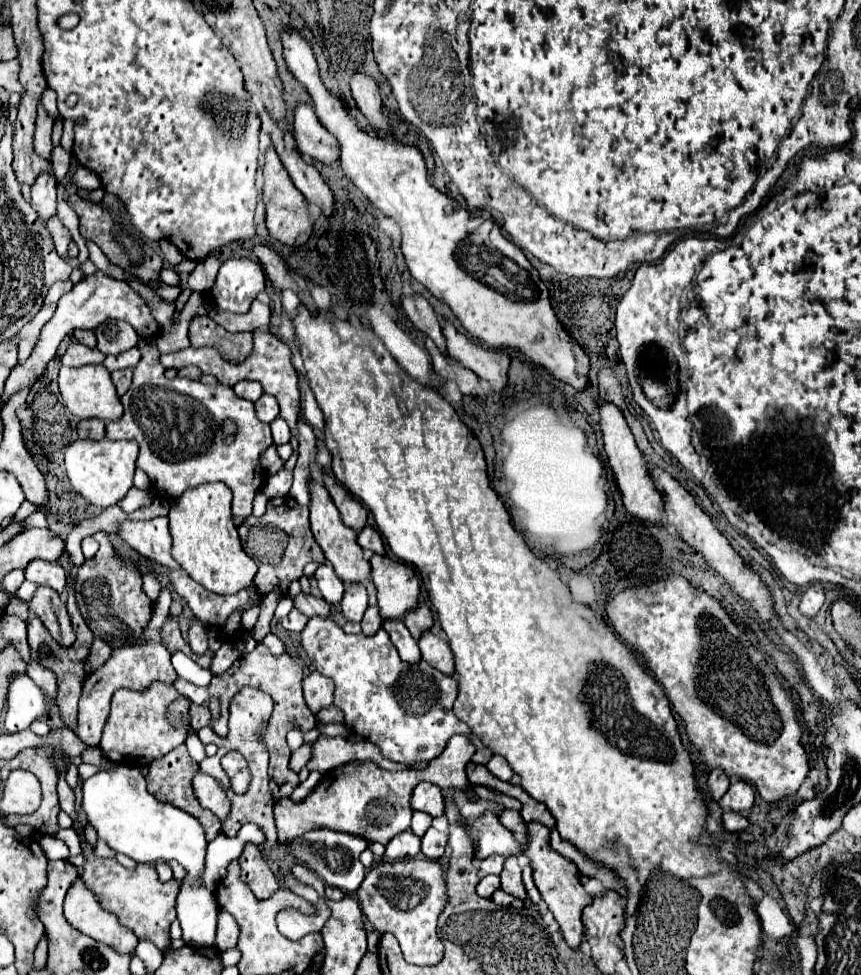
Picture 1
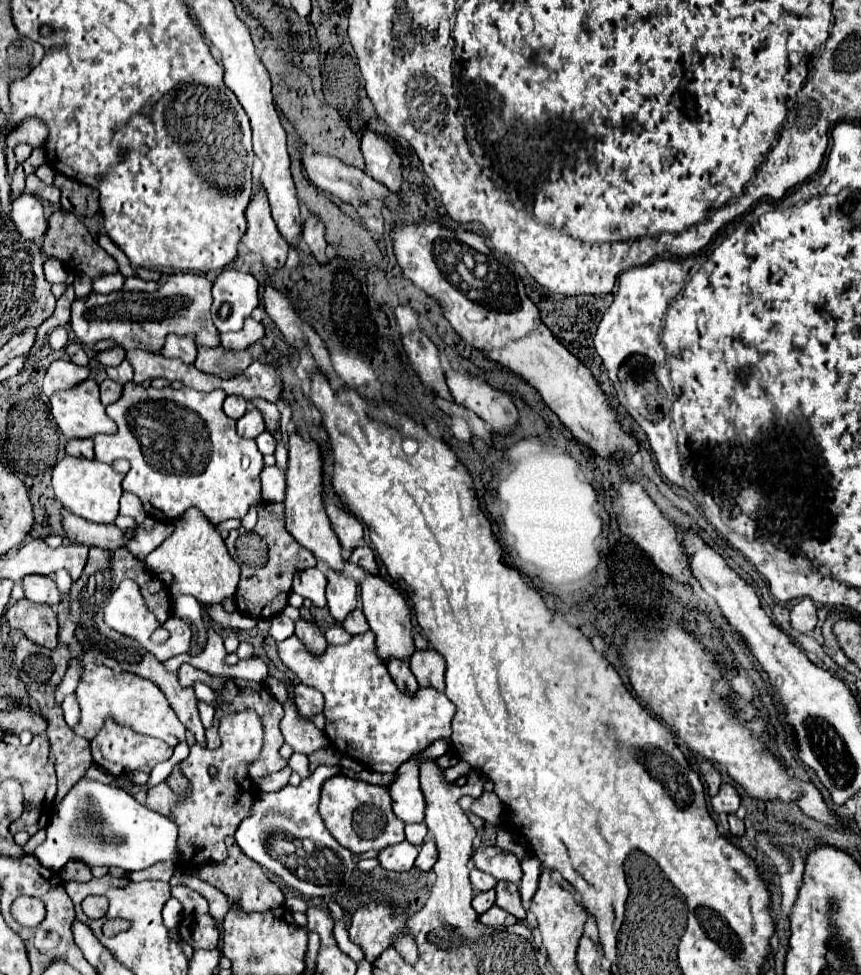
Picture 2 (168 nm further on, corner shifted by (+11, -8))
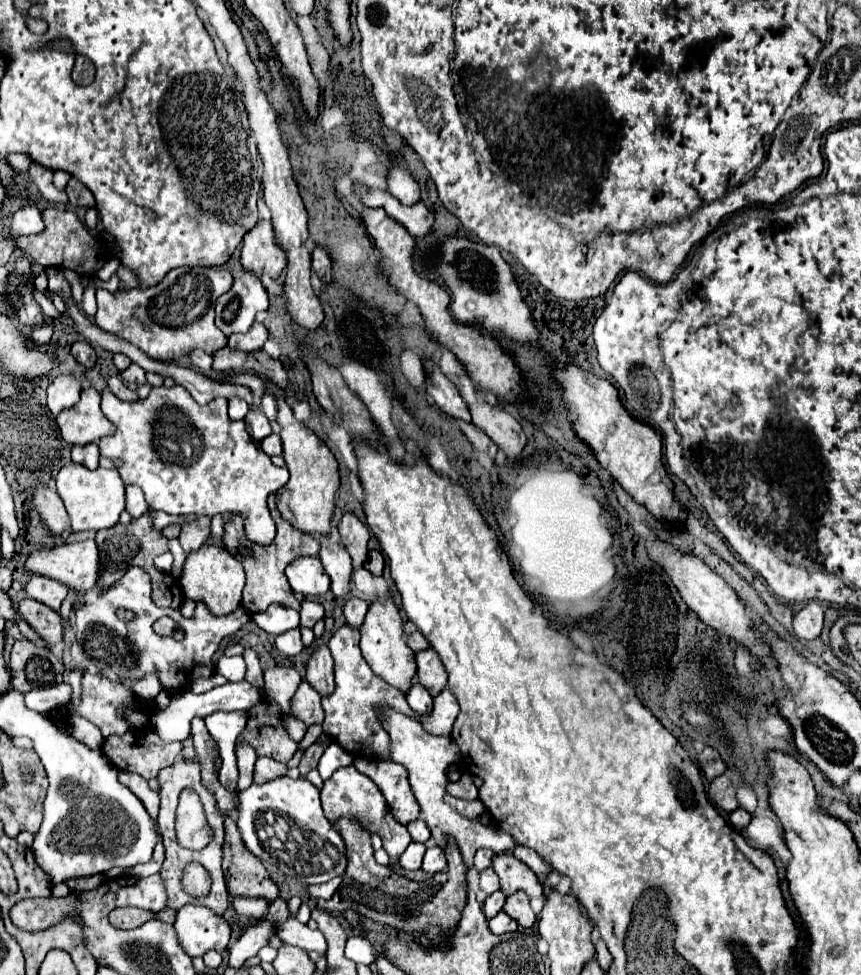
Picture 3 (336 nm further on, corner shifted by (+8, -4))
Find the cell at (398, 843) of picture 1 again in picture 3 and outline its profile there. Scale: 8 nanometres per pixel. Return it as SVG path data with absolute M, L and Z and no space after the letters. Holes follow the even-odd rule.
M410 843L408 849L400 857L400 865L404 869L420 869L422 867L424 851L426 851L426 845L424 843Z

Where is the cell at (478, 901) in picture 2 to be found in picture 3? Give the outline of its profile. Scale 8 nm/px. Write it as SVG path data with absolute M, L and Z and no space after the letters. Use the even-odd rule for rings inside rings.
M502 891L492 893L492 895L486 899L486 903L484 903L484 913L486 913L486 917L488 917L488 919L496 917L496 913L500 913L500 911L502 911L504 901L506 901L506 895L504 895Z

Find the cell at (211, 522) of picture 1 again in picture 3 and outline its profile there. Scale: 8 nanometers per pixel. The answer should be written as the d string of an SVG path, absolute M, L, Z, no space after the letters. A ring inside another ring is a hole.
M202 545L198 551L190 553L184 563L182 573L182 591L192 601L202 601L212 615L222 617L240 607L244 589L244 569L240 561L236 561L226 549L214 545Z

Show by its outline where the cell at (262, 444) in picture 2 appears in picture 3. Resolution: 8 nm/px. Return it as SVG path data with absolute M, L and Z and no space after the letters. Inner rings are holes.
M268 435L264 441L262 441L262 449L266 455L274 457L274 455L282 455L282 441L278 435Z

